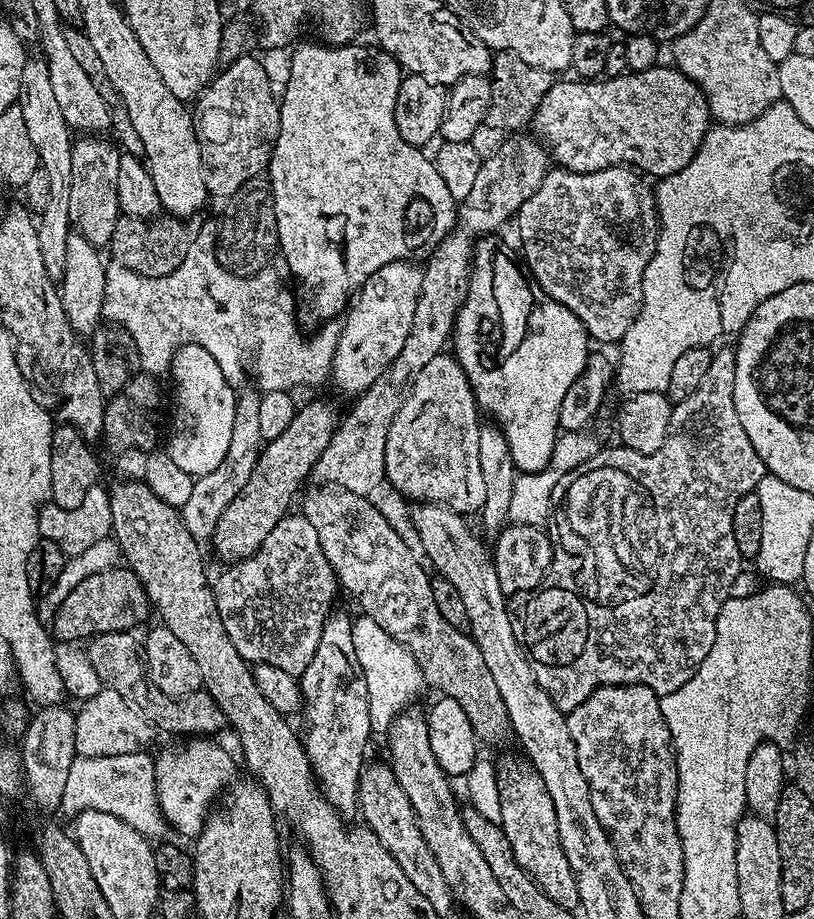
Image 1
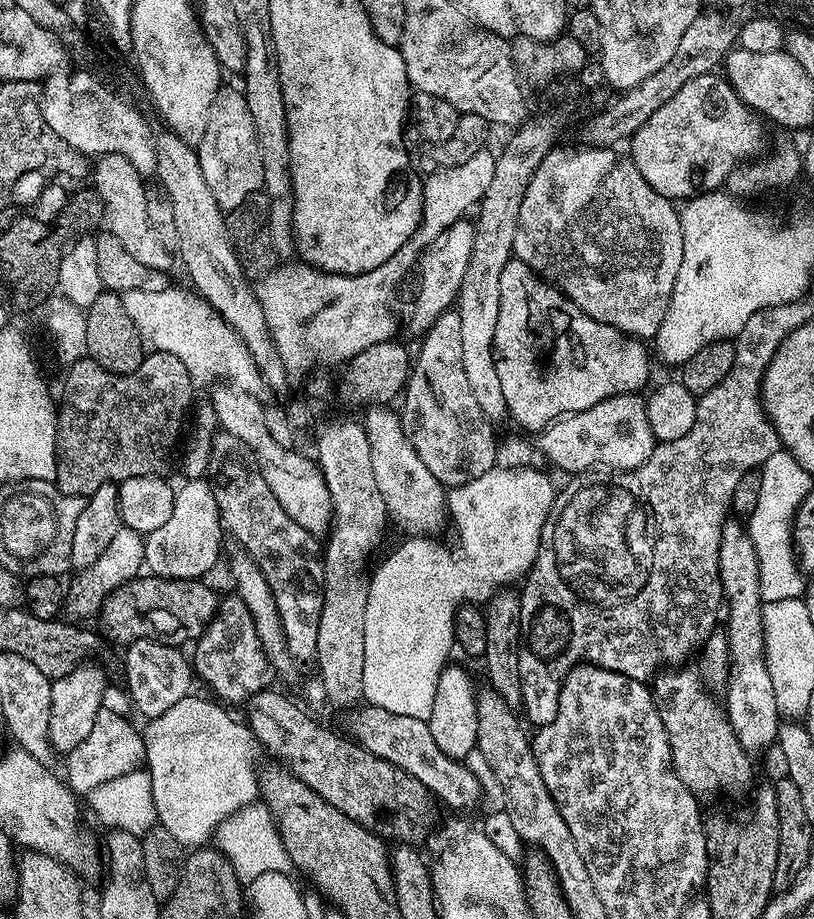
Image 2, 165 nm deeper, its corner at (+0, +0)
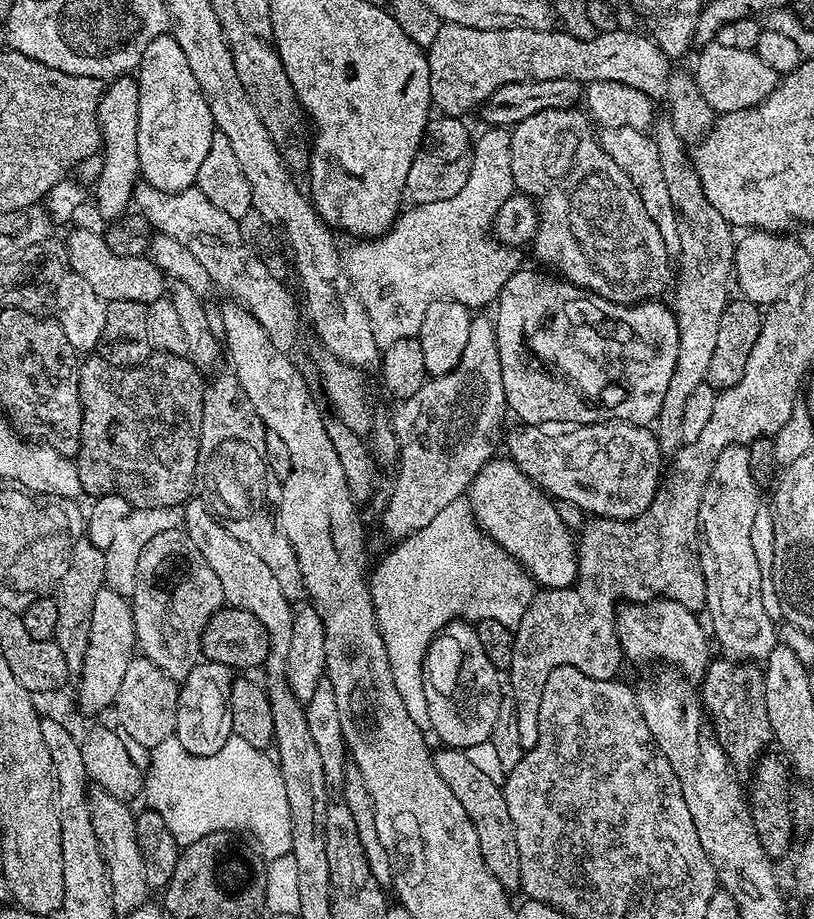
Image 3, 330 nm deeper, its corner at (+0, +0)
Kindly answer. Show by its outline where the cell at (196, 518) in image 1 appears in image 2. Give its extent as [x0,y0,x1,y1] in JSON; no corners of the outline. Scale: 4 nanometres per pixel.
[144,478,222,580]

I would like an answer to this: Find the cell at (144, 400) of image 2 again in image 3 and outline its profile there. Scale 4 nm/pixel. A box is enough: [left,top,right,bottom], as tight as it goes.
[74,351,206,510]

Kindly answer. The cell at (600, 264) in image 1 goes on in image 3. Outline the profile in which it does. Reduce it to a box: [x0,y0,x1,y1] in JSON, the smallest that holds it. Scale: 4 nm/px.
[508,108,670,304]

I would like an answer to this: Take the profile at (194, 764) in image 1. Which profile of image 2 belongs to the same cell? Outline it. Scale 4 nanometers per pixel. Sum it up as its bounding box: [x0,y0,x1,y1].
[214,802,293,885]

